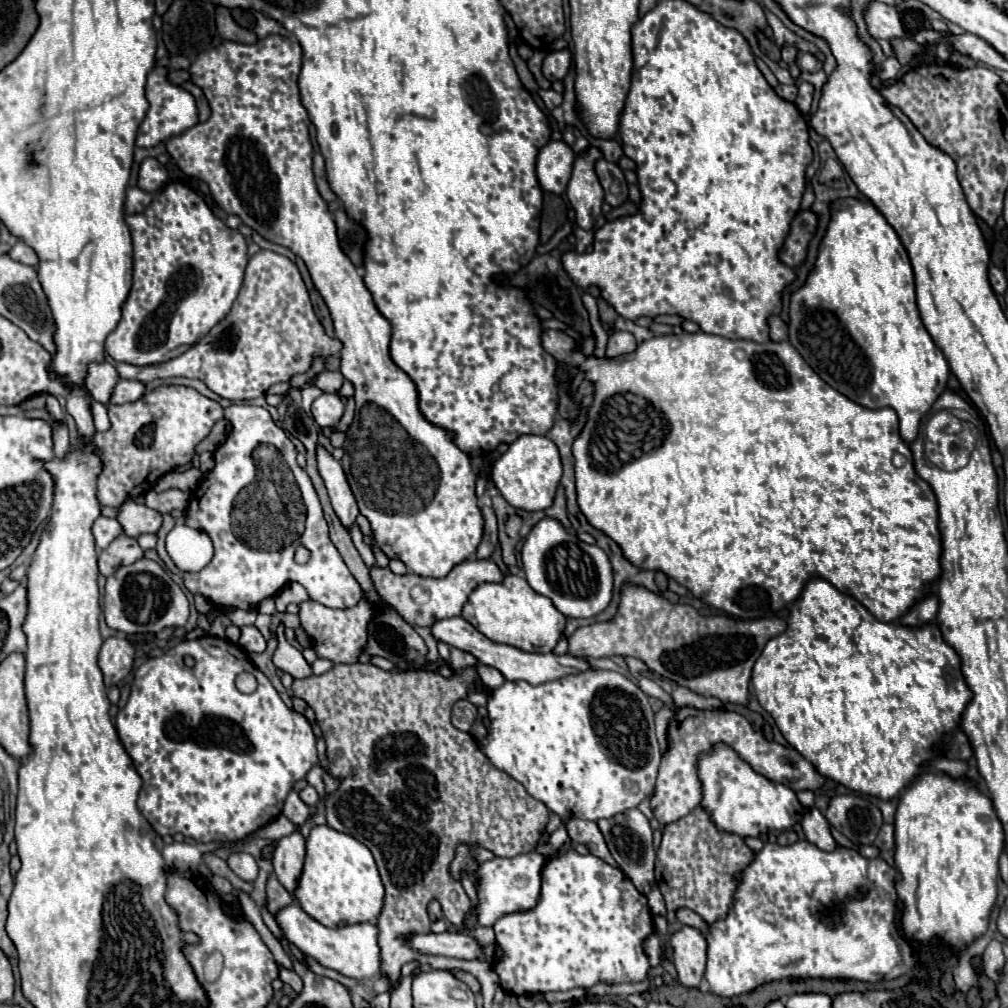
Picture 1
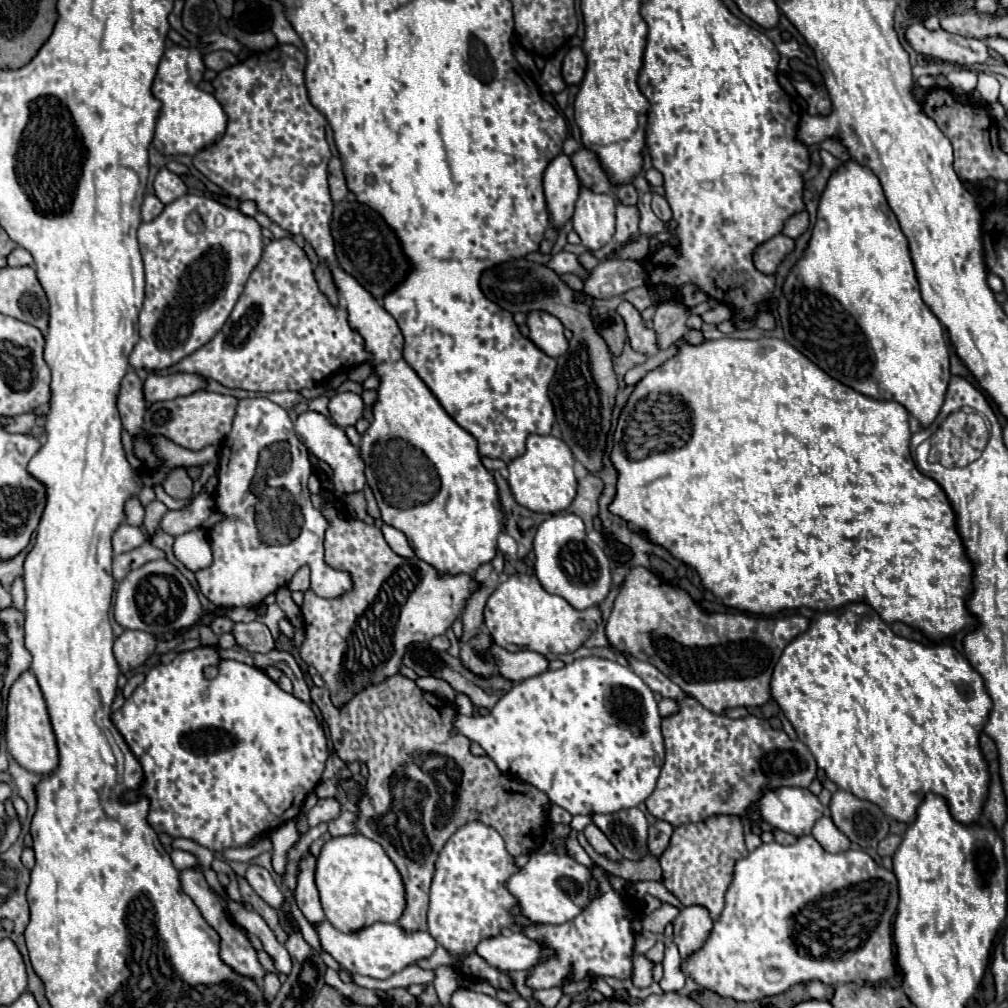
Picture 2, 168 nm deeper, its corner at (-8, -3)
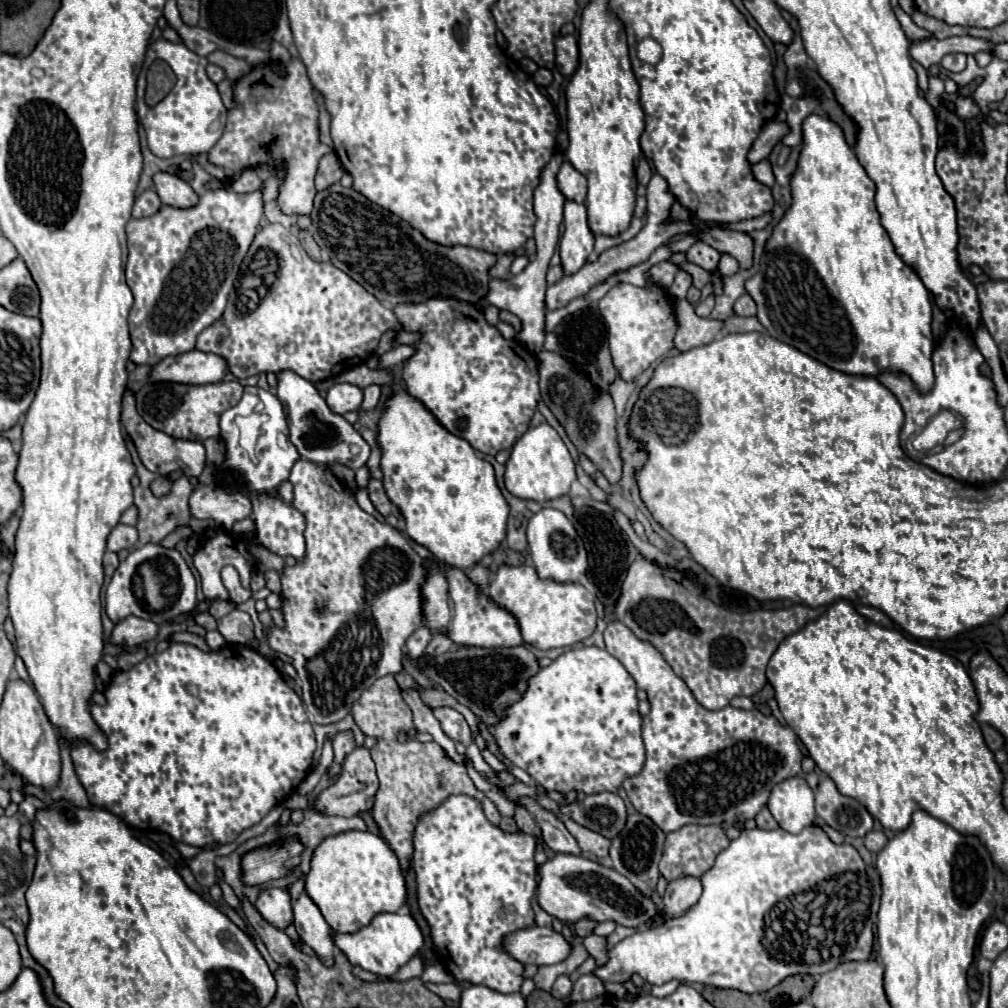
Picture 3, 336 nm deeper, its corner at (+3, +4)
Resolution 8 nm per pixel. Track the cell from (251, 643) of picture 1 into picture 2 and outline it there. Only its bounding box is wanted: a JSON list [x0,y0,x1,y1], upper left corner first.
[233,621,275,653]

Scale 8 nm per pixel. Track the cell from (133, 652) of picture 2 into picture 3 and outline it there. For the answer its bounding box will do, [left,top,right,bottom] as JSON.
[112,616,158,646]

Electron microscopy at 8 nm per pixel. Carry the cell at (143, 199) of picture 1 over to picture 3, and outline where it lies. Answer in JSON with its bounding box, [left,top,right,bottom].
[132,190,162,218]

